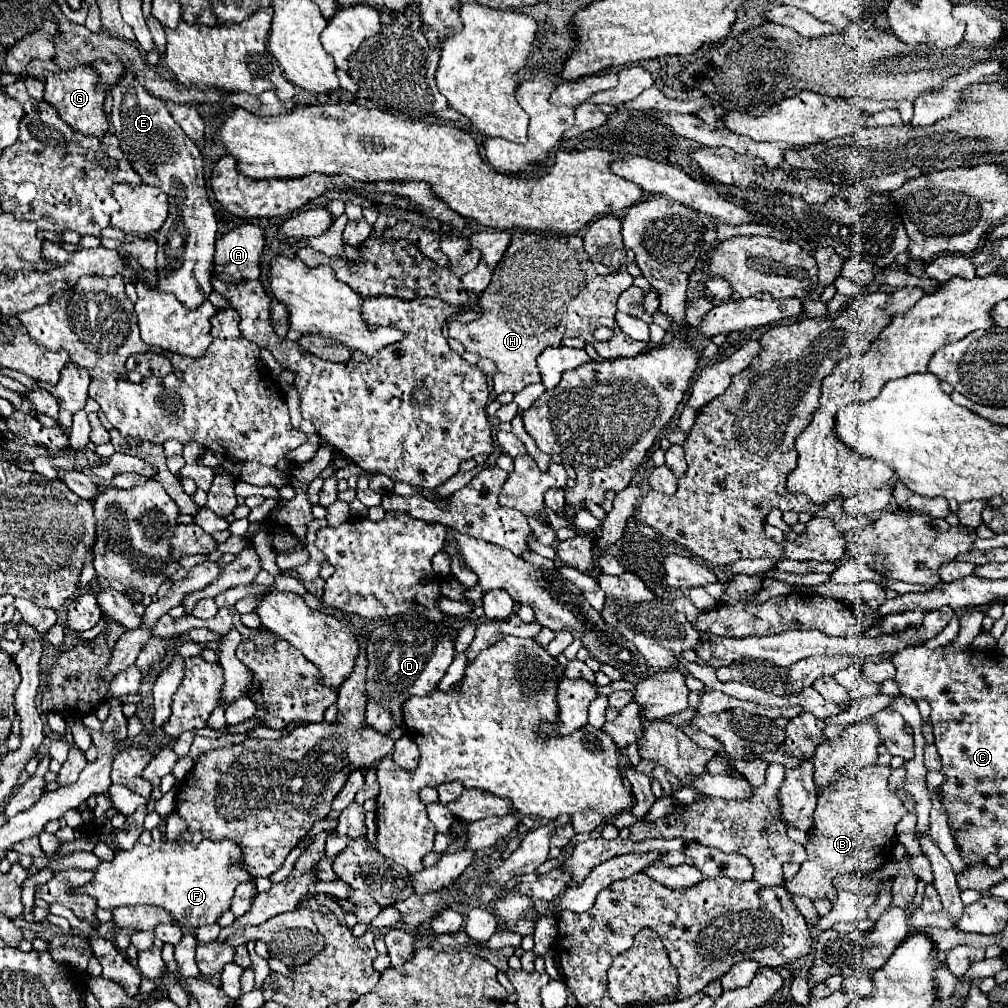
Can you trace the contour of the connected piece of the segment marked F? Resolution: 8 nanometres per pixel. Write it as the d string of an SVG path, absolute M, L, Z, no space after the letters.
M203 840L201 844L175 844L175 842L151 842L149 846L145 844L135 844L133 850L117 850L115 858L111 862L101 862L95 868L95 878L77 888L77 894L89 894L97 900L99 908L119 908L119 906L135 906L135 904L153 904L159 908L165 908L171 912L183 926L205 926L213 924L219 920L221 912L229 908L229 900L233 898L233 892L237 884L241 882L251 882L253 874L243 870L241 866L233 866L233 858L241 858L241 848L235 846L233 840Z

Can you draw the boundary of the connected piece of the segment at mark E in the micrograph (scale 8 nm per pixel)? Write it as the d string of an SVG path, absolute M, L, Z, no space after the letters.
M125 74L109 94L113 96L111 124L121 142L121 150L125 150L131 166L145 184L169 194L169 216L157 234L157 288L175 294L187 308L197 308L213 290L209 278L217 236L217 220L205 192L199 146L173 120L167 104L149 94L133 74Z

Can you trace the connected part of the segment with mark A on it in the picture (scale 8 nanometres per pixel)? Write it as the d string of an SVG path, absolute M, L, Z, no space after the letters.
M241 224L217 240L215 272L231 278L257 280L265 236L257 224Z

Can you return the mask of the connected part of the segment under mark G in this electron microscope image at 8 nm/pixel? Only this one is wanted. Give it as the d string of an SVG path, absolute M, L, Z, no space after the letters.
M75 66L69 70L59 70L59 72L47 72L45 80L45 102L55 106L61 114L61 118L81 134L89 136L103 136L103 132L109 128L107 116L103 112L103 100L105 100L105 90L97 86L97 72L93 66Z

